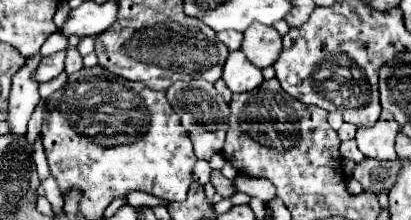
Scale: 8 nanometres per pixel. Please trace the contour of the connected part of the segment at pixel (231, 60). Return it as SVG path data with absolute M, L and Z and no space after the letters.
M232 51L222 71L222 79L232 93L244 93L256 89L264 77L258 67L252 67L242 51Z

